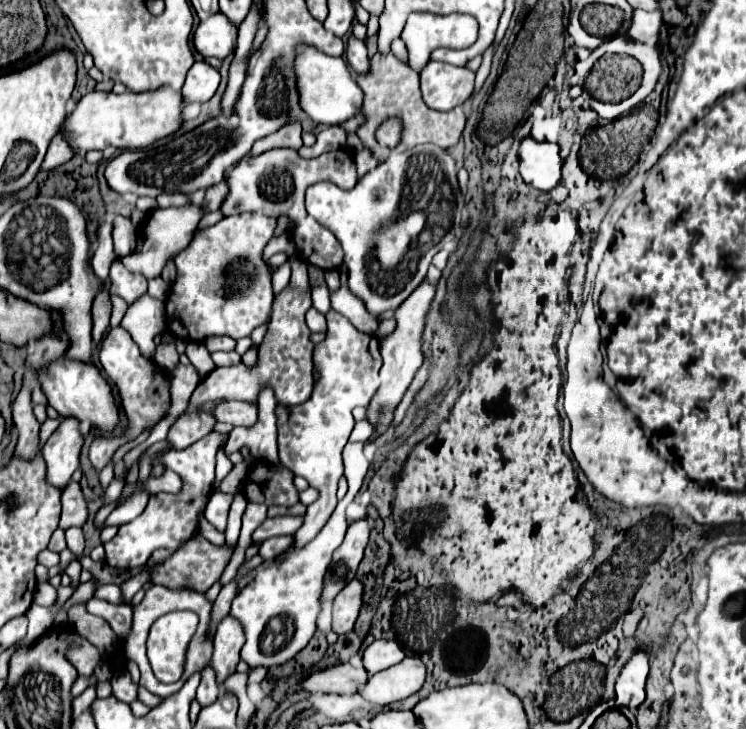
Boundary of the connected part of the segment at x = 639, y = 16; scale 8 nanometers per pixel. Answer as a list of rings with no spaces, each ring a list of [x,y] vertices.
[[[635,10],[635,18],[631,22],[631,30],[627,30],[627,38],[641,42],[641,44],[657,44],[659,28],[663,24],[663,16],[659,10],[655,12],[645,12],[645,10]]]

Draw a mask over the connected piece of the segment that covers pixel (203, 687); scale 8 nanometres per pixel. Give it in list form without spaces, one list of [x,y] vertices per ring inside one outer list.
[[[207,666],[207,670],[203,670],[203,678],[197,688],[197,702],[203,708],[203,706],[209,706],[211,702],[215,702],[217,696],[219,696],[219,684],[215,682],[215,672],[211,666]]]

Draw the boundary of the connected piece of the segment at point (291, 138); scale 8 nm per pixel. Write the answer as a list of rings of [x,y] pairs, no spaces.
[[[293,122],[293,124],[287,124],[283,126],[283,130],[277,130],[275,134],[269,134],[267,138],[259,138],[255,144],[253,144],[253,150],[249,154],[261,154],[265,150],[271,150],[271,148],[295,148],[299,150],[303,146],[301,142],[301,122]]]

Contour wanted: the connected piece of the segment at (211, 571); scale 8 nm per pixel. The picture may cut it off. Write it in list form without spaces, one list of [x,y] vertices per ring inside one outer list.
[[[195,534],[187,542],[187,546],[183,546],[183,550],[177,550],[175,554],[171,554],[171,558],[167,558],[167,562],[161,562],[159,566],[155,566],[155,570],[151,570],[151,584],[159,584],[173,590],[191,588],[195,592],[207,592],[221,578],[233,552],[235,552],[235,546],[229,546],[229,544],[213,546],[201,534]]]

